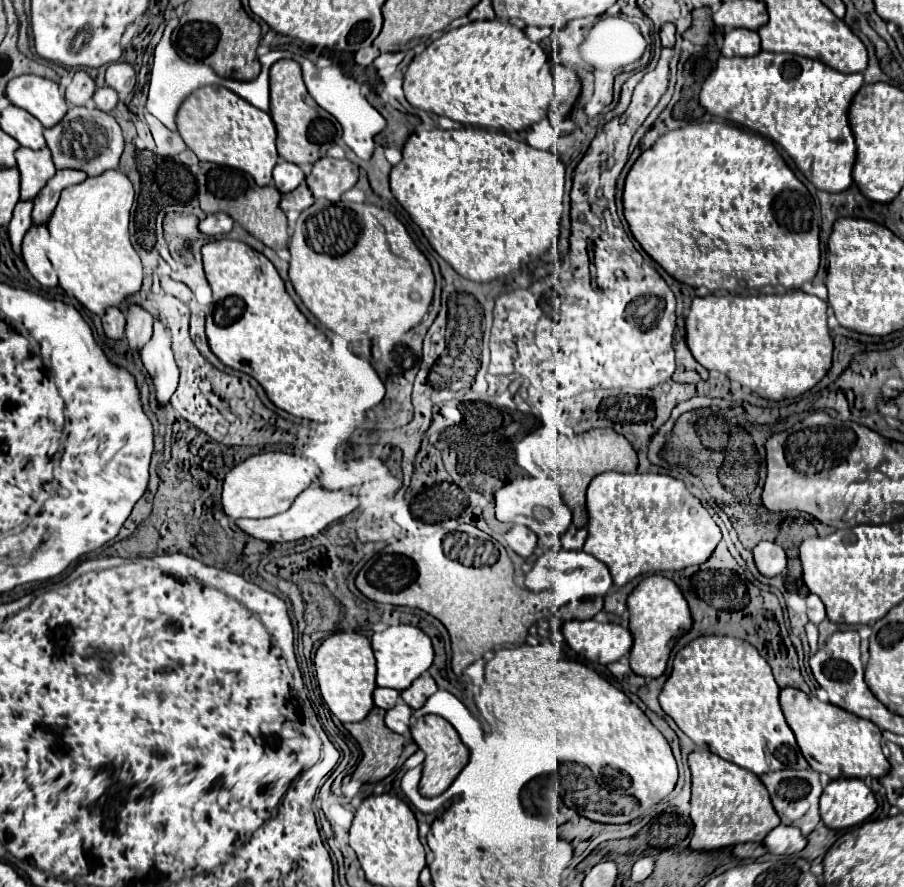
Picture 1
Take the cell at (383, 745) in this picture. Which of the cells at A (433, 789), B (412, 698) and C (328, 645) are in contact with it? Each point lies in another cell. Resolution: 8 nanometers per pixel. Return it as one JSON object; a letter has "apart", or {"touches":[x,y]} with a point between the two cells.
{"A":{"touches":[414,741]},"B":"apart","C":{"touches":[362,719]}}

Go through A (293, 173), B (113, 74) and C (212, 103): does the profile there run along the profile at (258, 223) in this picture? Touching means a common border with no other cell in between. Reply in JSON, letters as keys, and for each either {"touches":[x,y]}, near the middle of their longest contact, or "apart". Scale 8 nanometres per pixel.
{"A":{"touches":[277,188]},"B":"apart","C":{"touches":[221,165]}}

